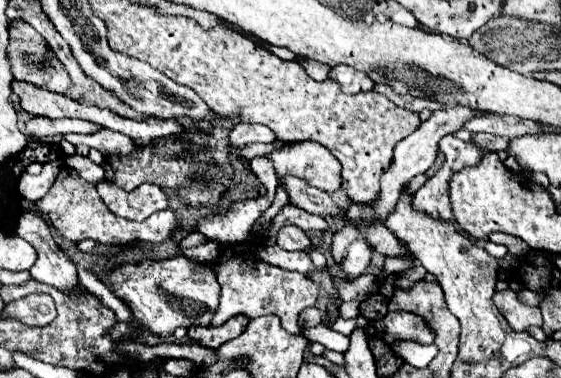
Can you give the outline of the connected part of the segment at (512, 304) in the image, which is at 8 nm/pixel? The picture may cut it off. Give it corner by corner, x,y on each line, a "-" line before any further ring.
511,289
497,291
493,295
493,301
499,307
501,315
507,319
507,323
515,331
527,331
527,327
531,327
531,325
539,325
539,327
543,325
539,307
531,307
531,305
521,303
519,295
515,291
511,291

